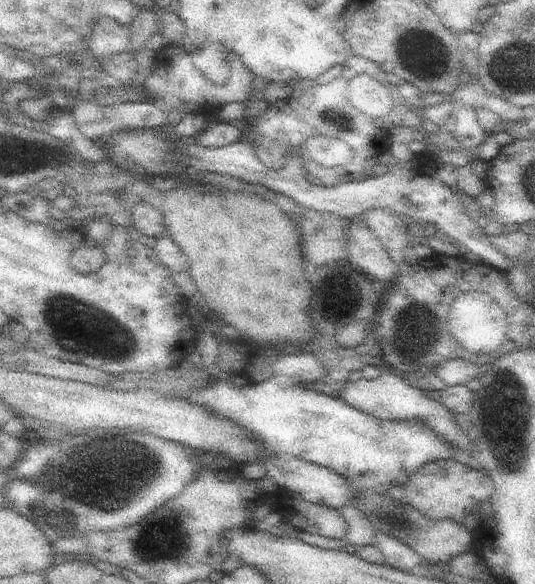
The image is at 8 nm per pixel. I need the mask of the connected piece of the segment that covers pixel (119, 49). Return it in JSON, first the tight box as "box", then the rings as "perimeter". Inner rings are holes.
{"box":[90,17,132,61],"perimeter":[[[102,17],[95,24],[90,50],[98,61],[122,53],[132,52],[130,26],[110,17]]]}

